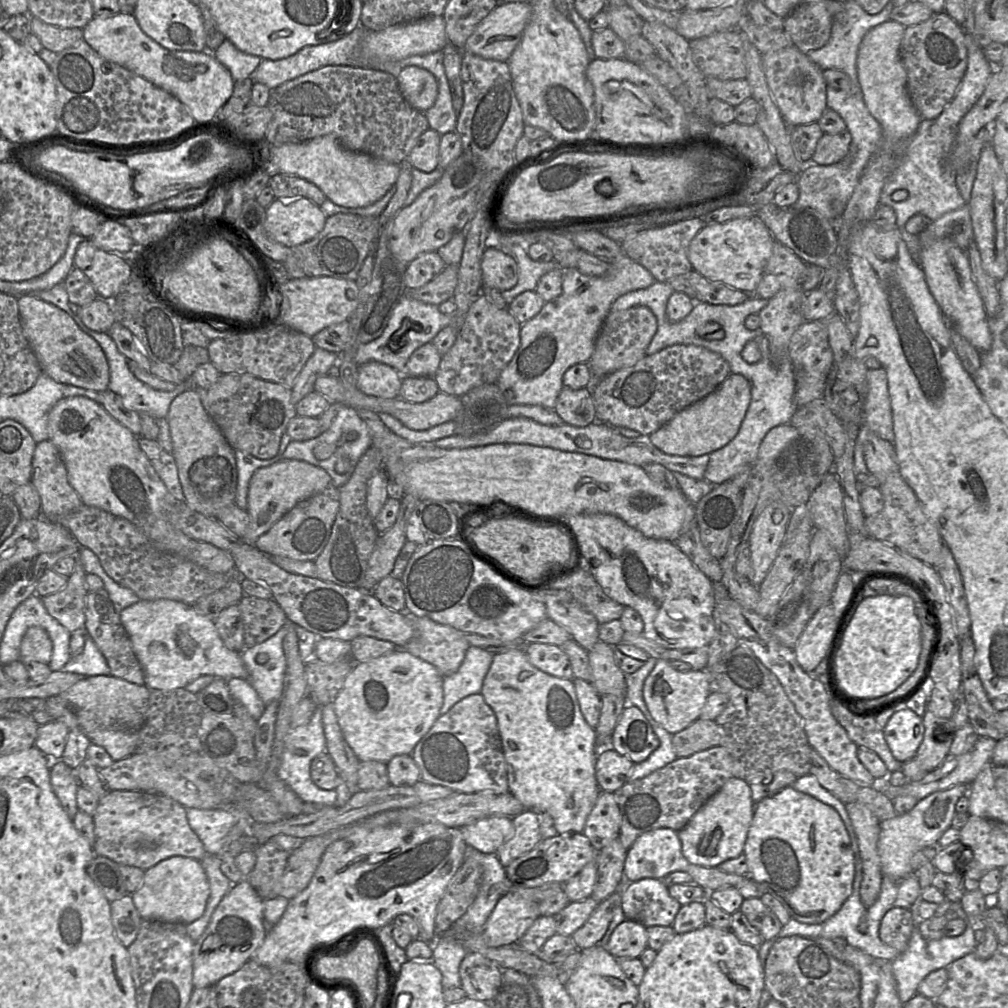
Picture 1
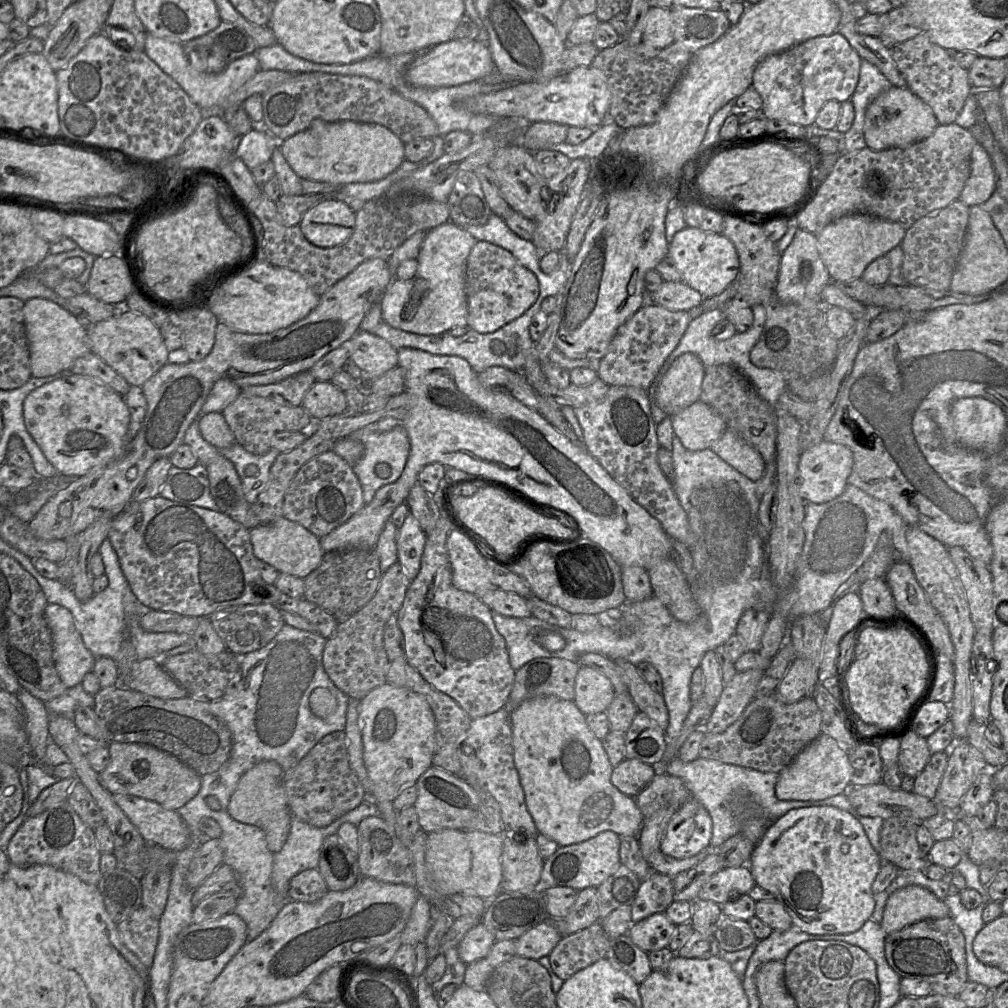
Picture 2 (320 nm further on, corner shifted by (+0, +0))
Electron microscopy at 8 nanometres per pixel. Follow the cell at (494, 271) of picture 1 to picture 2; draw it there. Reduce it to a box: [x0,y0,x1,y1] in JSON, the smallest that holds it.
[466,241,539,334]

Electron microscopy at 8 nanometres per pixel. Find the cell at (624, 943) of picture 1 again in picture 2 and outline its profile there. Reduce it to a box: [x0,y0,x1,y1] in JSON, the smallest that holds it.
[628,913,676,953]

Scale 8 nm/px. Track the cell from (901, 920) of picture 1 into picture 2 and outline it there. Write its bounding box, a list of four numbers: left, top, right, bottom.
[885,916,969,997]

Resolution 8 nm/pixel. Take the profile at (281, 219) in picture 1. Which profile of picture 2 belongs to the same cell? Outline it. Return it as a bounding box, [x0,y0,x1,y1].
[298,199,355,247]

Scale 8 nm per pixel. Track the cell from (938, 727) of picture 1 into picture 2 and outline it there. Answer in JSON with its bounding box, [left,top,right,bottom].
[913,751,948,799]

